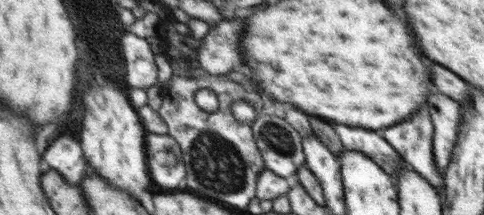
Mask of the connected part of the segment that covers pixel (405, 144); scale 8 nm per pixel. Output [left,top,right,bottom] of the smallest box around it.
[383,107,445,197]

